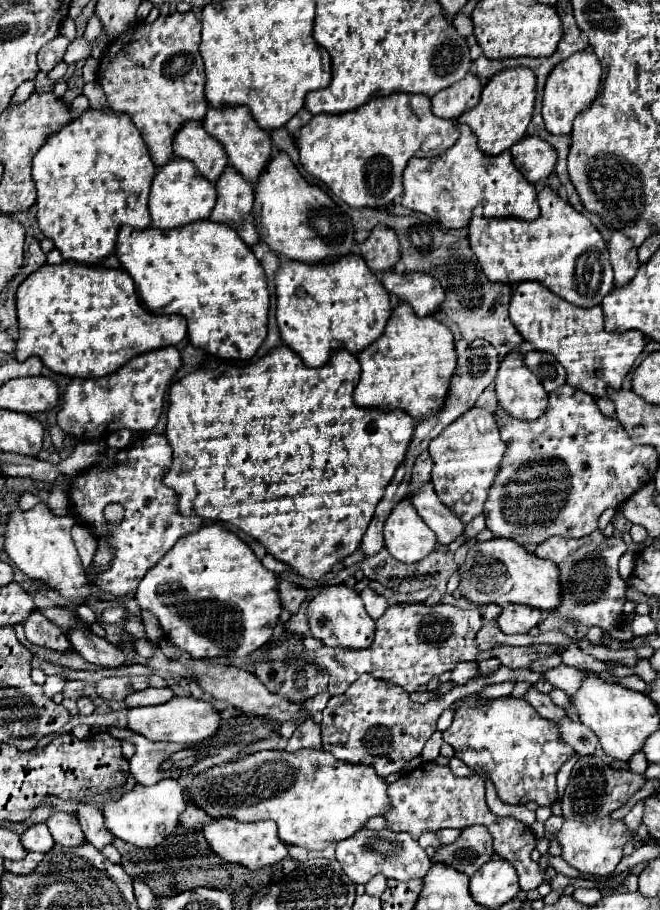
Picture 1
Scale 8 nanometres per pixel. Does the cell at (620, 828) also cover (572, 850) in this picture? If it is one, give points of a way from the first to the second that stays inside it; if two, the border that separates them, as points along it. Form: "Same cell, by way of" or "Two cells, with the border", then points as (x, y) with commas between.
Same cell, by way of (569, 847)

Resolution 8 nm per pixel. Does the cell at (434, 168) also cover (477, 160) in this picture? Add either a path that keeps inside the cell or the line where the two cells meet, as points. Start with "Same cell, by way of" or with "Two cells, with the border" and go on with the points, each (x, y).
Same cell, by way of (445, 168), (449, 160), (460, 160)

